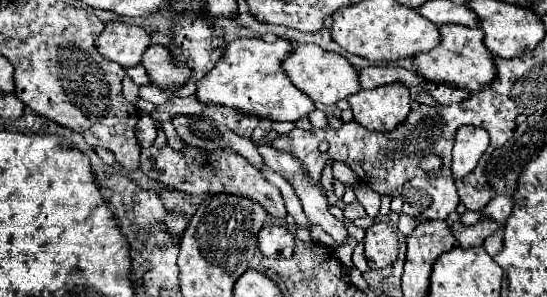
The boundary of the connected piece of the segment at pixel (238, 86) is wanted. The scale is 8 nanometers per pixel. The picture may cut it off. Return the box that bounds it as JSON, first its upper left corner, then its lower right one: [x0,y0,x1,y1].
[194,37,316,121]

